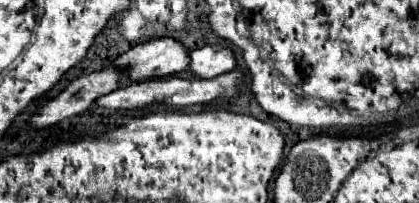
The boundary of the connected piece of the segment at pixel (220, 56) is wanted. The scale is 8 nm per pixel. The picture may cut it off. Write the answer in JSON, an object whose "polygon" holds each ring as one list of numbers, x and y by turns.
{"polygon":[[204,45,188,53,190,65,188,71,198,79,212,79,222,73,228,73,236,67,234,53,222,45]]}

